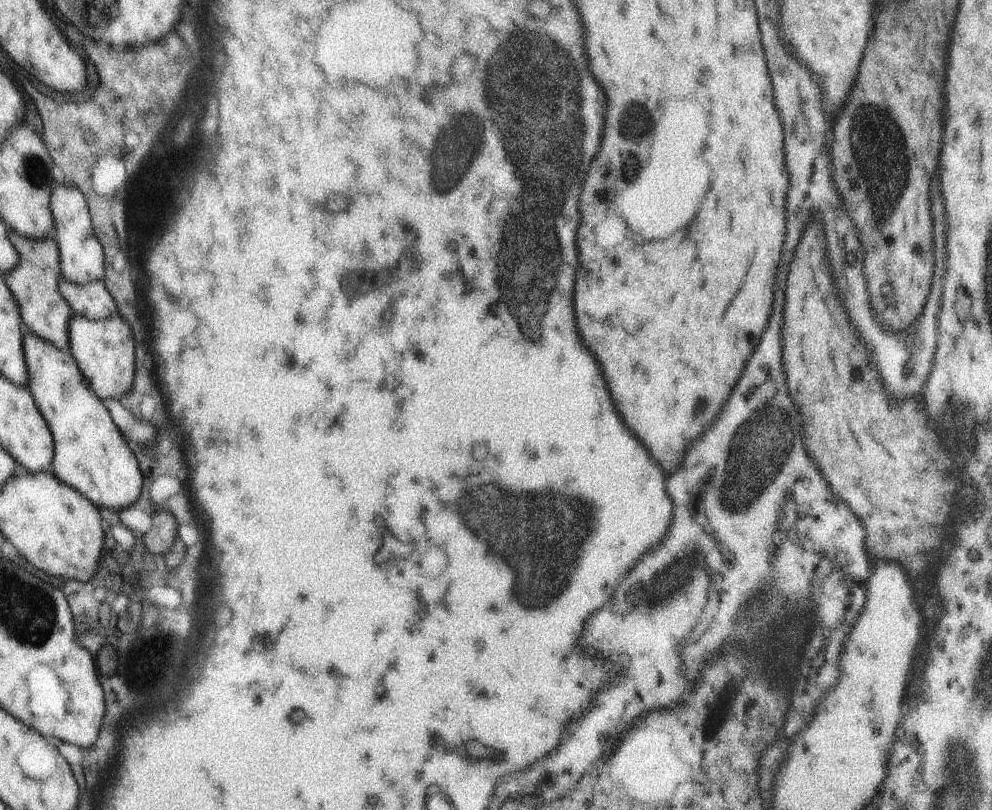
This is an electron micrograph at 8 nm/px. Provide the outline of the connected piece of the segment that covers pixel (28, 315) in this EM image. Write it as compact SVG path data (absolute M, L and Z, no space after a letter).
M11 226L7 228L7 235L19 254L19 261L3 277L18 305L23 326L56 348L69 350L68 321L74 312L58 288L62 276L56 241L50 235L41 239L22 237Z

